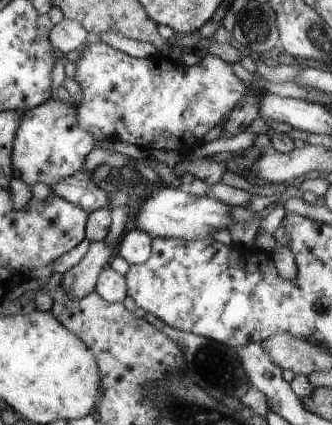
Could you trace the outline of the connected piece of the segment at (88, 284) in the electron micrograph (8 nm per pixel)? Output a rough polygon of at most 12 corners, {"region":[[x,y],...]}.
{"region":[[105,240],[90,243],[83,259],[63,273],[71,299],[93,292],[115,255]]}

